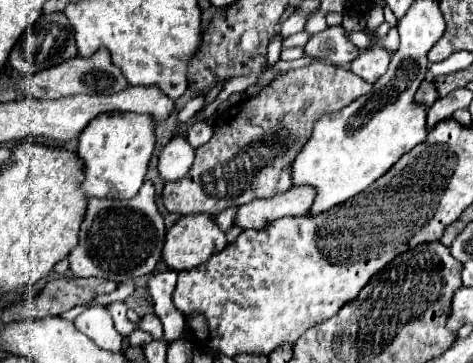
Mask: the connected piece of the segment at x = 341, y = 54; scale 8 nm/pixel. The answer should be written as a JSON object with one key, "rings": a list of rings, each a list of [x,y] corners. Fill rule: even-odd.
{"rings":[[[330,27],[322,33],[312,35],[304,51],[306,55],[328,61],[332,65],[348,65],[360,55],[360,49],[352,41],[346,41],[342,27]]]}

